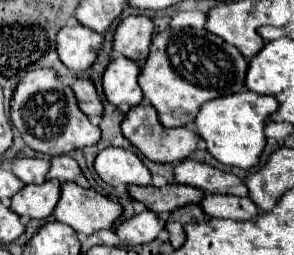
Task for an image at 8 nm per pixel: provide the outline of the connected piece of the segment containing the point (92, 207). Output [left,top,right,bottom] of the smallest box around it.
[55,183,123,237]

